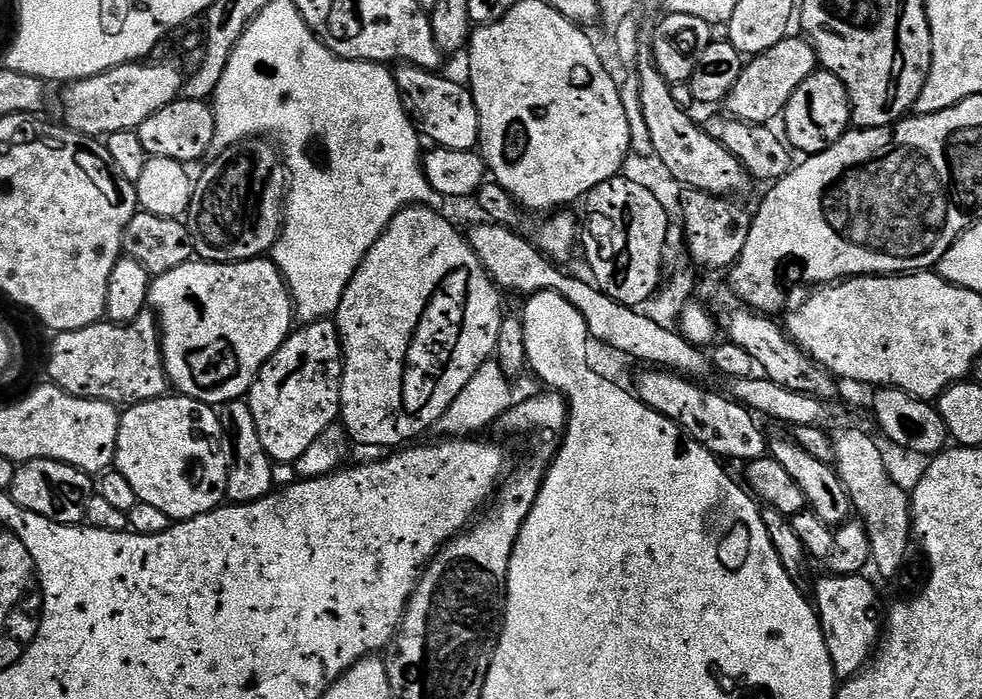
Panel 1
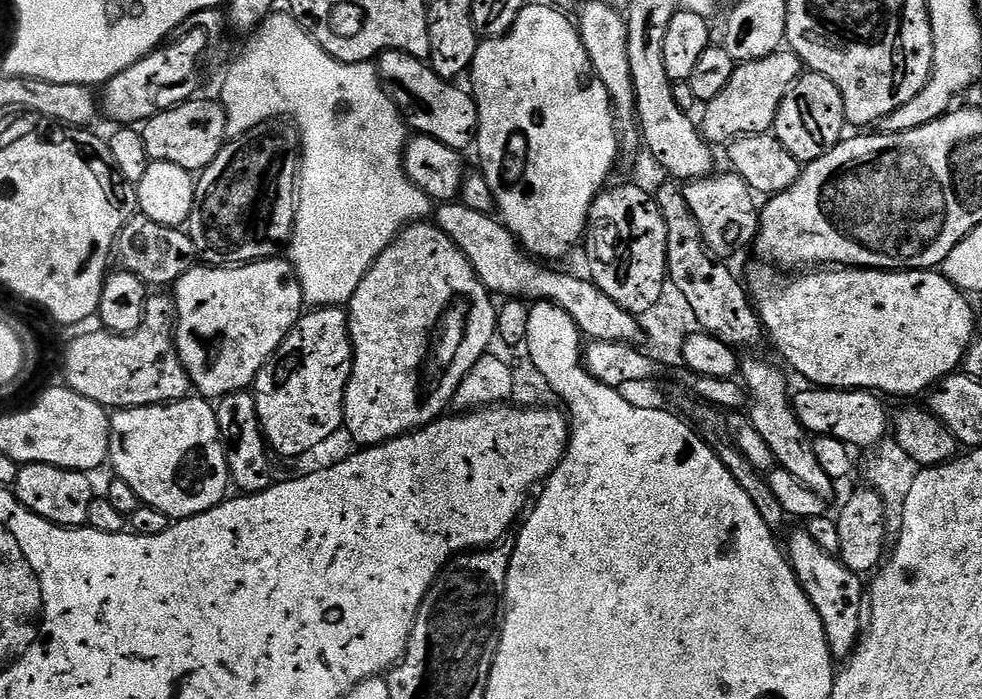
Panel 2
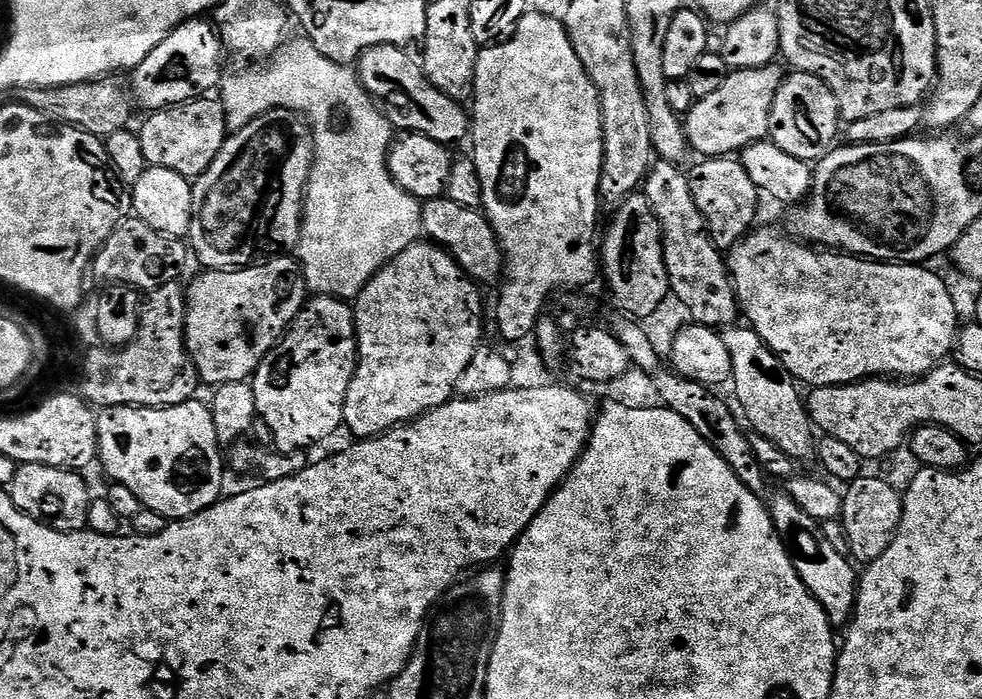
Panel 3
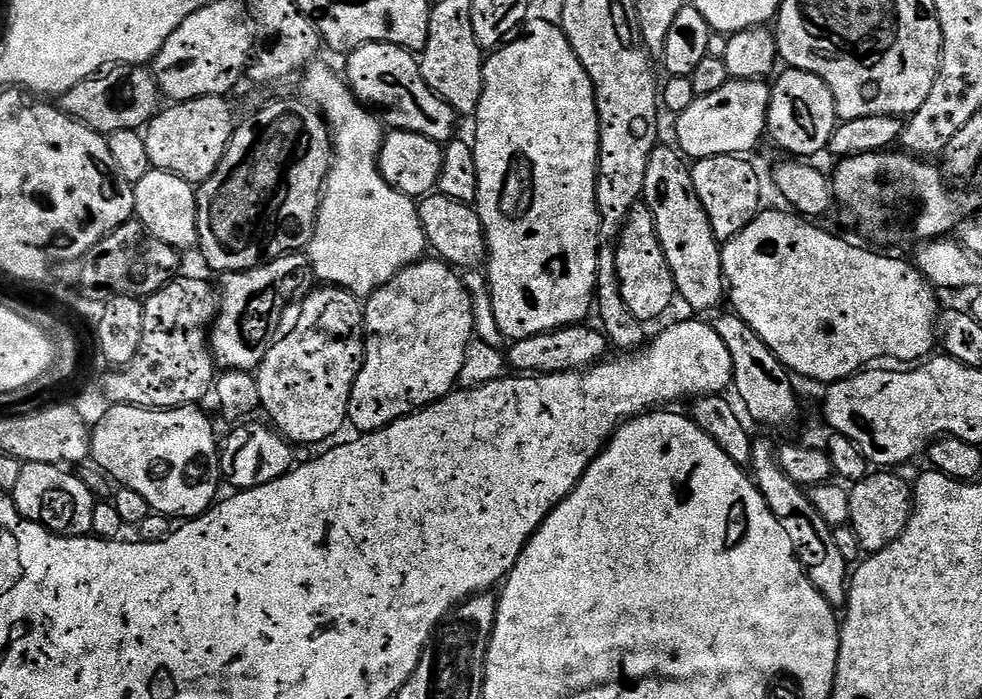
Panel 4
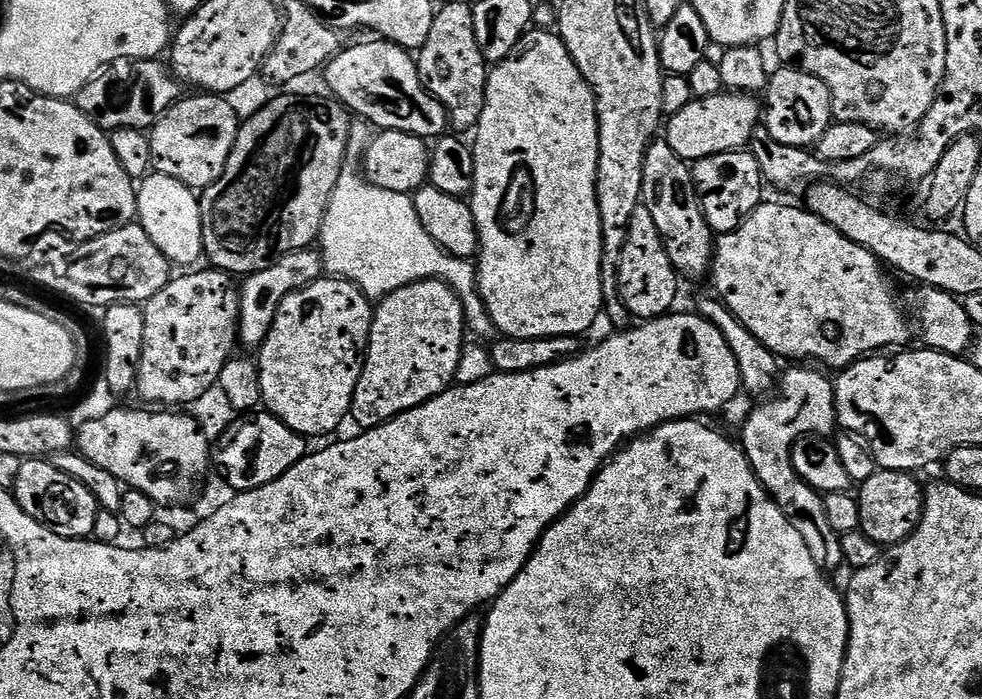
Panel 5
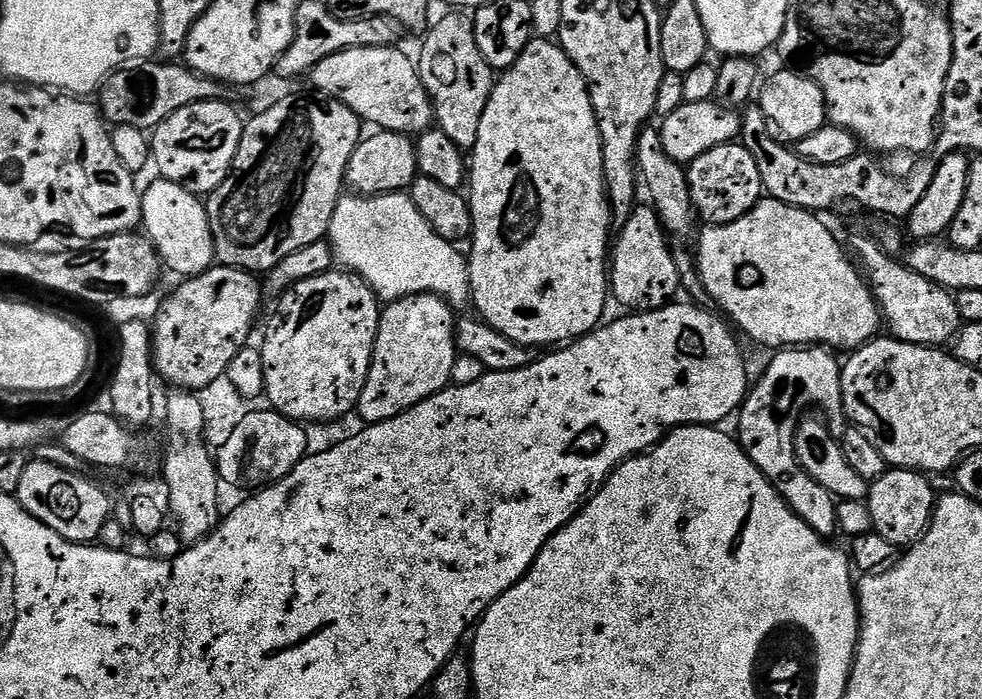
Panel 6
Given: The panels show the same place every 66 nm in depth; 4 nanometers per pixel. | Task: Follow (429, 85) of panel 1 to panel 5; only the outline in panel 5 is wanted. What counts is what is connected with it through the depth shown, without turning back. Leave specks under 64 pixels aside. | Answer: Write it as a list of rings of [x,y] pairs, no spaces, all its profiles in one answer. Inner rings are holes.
[[[368,38],[365,44],[356,44],[353,48],[345,47],[328,61],[323,69],[322,77],[328,83],[333,97],[344,105],[349,113],[357,112],[361,121],[367,122],[373,129],[387,130],[393,128],[406,134],[439,138],[449,131],[450,121],[448,111],[428,92],[428,87],[422,82],[420,70],[413,53],[400,44],[383,38]]]

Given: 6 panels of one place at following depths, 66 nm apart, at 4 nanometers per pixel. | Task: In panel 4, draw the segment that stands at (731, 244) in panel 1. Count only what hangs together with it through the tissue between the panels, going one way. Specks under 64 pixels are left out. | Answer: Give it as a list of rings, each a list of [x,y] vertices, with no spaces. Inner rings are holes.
[[[715,156],[702,158],[691,165],[694,190],[700,199],[710,220],[713,234],[718,241],[723,242],[734,238],[762,211],[760,205],[760,176],[751,164],[751,159],[739,156]]]

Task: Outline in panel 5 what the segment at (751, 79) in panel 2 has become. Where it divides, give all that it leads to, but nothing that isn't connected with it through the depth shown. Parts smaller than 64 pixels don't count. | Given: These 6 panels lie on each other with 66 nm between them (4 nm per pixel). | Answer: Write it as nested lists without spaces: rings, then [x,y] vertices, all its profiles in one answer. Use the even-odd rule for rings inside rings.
[[[725,90],[705,100],[695,98],[690,106],[678,110],[678,114],[667,117],[666,139],[670,149],[678,158],[695,162],[723,152],[739,152],[752,143],[754,130],[762,124],[762,104],[755,95],[747,92]]]

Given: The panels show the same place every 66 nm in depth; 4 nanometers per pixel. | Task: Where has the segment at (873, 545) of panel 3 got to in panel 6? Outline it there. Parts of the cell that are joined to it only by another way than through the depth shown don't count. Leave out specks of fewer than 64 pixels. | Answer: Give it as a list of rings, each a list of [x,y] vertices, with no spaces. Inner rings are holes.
[[[892,468],[884,472],[882,478],[871,481],[866,501],[872,519],[872,532],[880,535],[895,548],[895,550],[907,550],[913,544],[917,544],[924,537],[924,532],[932,523],[932,512],[936,508],[938,492],[932,489],[932,484],[927,475],[910,468]]]

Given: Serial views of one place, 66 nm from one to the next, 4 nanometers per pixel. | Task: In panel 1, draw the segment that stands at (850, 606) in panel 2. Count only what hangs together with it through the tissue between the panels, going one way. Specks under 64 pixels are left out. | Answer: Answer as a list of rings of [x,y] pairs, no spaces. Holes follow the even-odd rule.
[[[828,574],[825,577],[825,580],[820,580],[816,584],[814,607],[820,618],[826,646],[830,650],[832,669],[835,670],[837,677],[851,678],[869,663],[882,636],[882,612],[876,609],[876,588],[864,574],[859,576]]]

